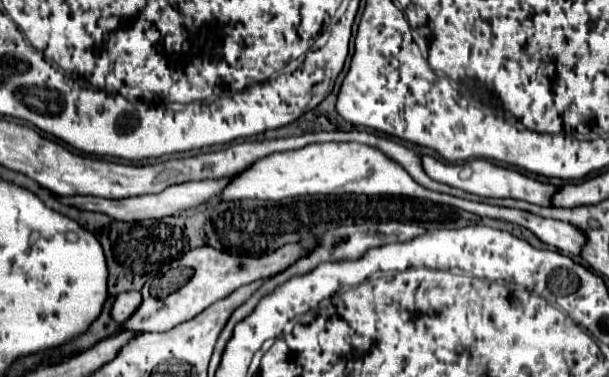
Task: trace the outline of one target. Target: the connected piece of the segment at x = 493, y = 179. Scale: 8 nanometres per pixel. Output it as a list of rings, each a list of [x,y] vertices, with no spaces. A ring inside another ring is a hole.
[[[422,155],[422,163],[424,163],[424,171],[434,181],[446,183],[450,187],[458,187],[458,189],[468,191],[468,193],[478,195],[478,197],[510,197],[510,199],[520,199],[520,201],[528,201],[528,203],[534,203],[534,205],[550,207],[552,197],[558,191],[556,185],[540,183],[532,177],[526,177],[526,175],[514,171],[514,169],[500,167],[500,165],[490,163],[486,159],[474,159],[474,161],[468,161],[466,165],[454,165],[454,163],[444,163],[440,159],[434,159],[430,155]]]

